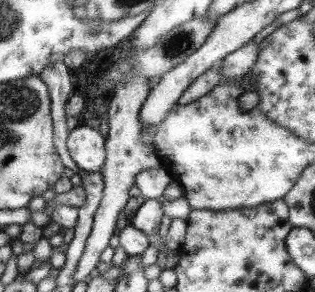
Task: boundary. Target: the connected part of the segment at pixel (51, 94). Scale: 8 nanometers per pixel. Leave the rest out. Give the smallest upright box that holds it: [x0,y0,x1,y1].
[38,61,81,174]

